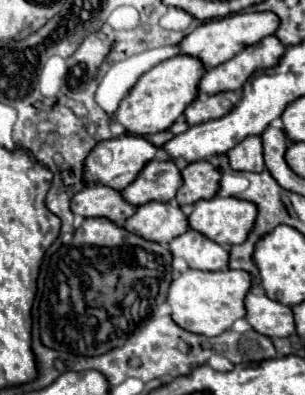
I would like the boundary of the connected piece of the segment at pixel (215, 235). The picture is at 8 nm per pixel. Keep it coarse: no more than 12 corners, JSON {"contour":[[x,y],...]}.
{"contour":[[196,201],[190,229],[222,247],[244,243],[256,205]]}

